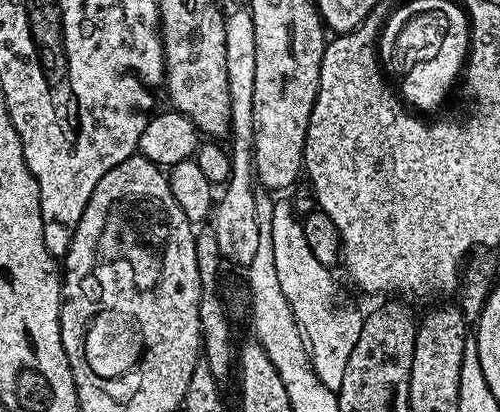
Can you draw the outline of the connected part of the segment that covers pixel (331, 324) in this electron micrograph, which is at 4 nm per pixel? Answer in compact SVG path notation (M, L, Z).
M280 201L272 209L272 230L270 236L274 243L275 270L278 271L279 286L290 305L290 311L307 341L309 358L318 379L326 387L337 391L345 378L346 363L357 346L358 335L362 332L365 318L348 301L340 301L340 289L332 278L333 270L318 263L310 243L306 243L304 222L287 205Z

